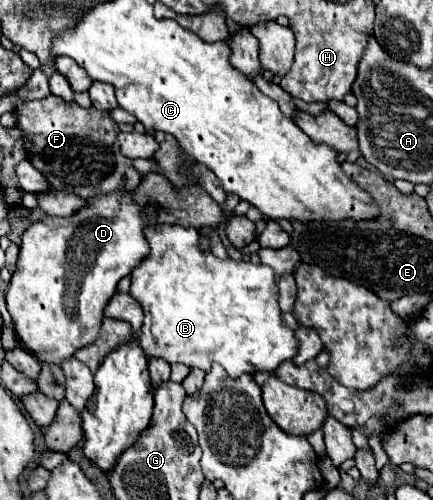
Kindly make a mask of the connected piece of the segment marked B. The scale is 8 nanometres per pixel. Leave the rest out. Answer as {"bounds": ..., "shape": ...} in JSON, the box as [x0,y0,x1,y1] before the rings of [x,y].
{"bounds":[130,225,296,377],"shape":[[[158,225],[158,227],[150,227],[150,231],[146,231],[146,239],[150,243],[150,255],[146,259],[142,259],[142,263],[138,267],[134,267],[134,271],[130,273],[130,295],[140,303],[142,311],[144,311],[144,325],[140,329],[138,335],[138,343],[142,345],[146,357],[158,357],[158,359],[166,359],[168,363],[184,363],[188,367],[198,367],[202,371],[210,371],[212,363],[220,363],[226,373],[230,377],[240,377],[244,373],[258,373],[258,371],[274,371],[282,361],[288,361],[296,355],[296,337],[294,331],[290,331],[288,327],[282,325],[280,319],[280,307],[278,307],[278,283],[274,279],[274,271],[266,265],[252,265],[252,263],[244,263],[244,261],[232,261],[232,259],[218,259],[212,253],[204,255],[198,247],[198,231],[194,227],[180,227],[180,225]]]}

